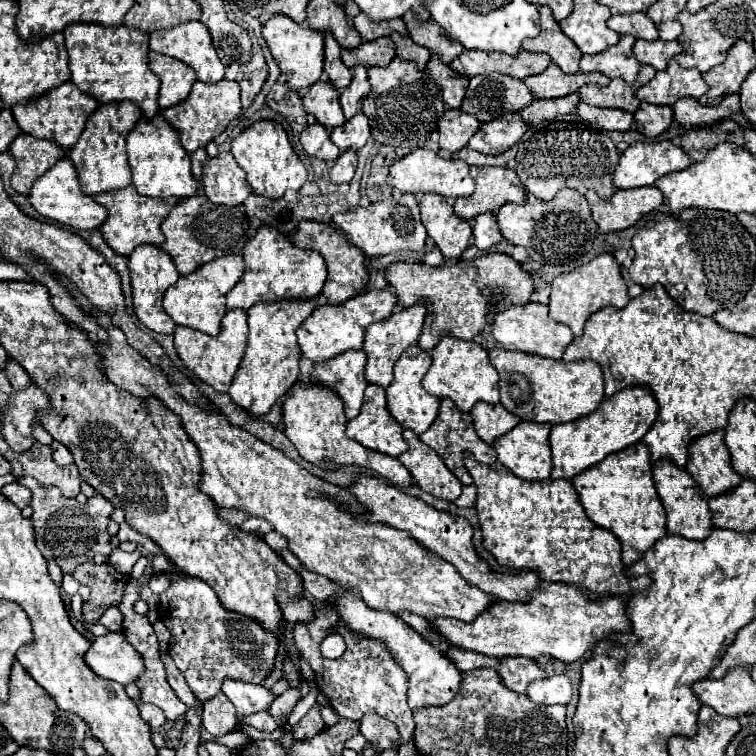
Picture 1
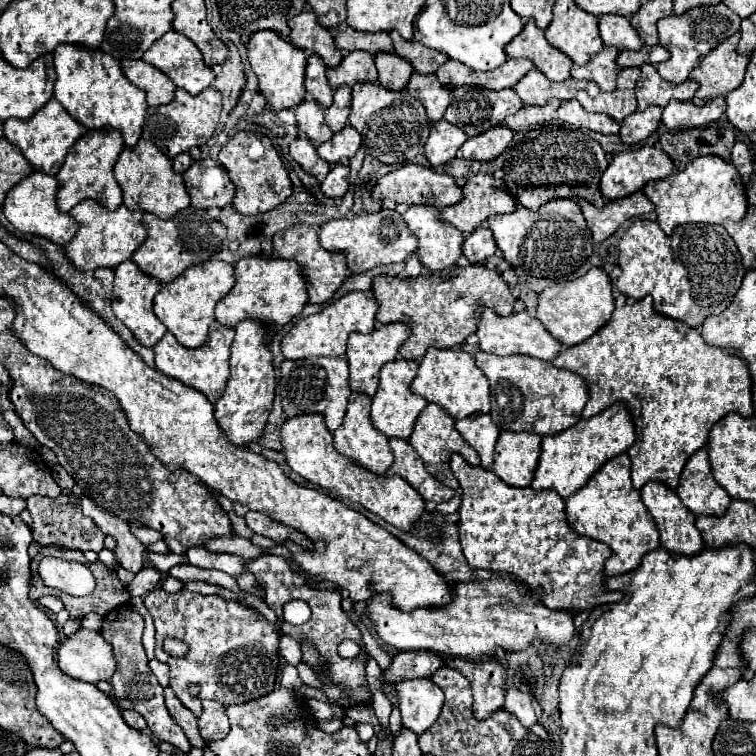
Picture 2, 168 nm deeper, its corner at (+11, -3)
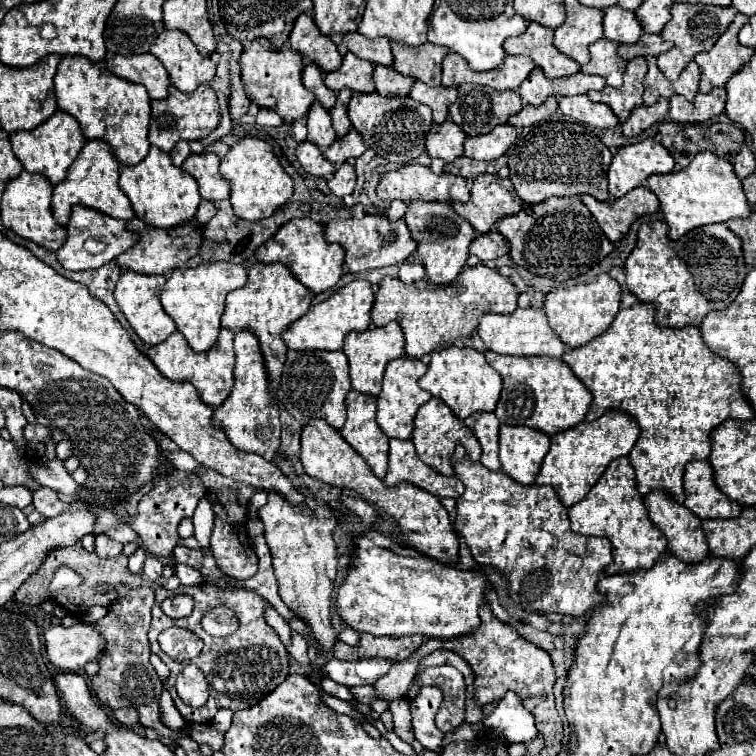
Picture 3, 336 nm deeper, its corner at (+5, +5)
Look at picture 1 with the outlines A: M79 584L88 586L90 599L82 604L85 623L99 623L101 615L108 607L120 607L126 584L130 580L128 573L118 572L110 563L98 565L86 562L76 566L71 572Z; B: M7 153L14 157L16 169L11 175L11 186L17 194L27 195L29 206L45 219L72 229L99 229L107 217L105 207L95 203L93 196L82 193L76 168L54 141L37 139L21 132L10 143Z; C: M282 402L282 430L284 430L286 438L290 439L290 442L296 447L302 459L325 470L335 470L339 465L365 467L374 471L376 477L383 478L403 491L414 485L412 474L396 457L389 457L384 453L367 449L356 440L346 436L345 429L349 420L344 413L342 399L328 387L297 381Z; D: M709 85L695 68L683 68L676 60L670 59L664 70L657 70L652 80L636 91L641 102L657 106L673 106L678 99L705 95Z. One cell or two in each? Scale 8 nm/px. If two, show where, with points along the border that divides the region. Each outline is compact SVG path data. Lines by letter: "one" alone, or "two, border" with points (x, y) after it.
A: one
B: two, border (65, 156), (62, 156), (50, 166), (31, 185), (27, 194)
C: one
D: one

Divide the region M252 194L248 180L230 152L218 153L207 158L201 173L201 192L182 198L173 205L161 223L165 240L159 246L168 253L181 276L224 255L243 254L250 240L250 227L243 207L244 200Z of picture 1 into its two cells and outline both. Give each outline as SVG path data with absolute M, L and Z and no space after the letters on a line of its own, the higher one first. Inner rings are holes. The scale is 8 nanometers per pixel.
M230 152L207 158L201 173L201 192L214 205L236 207L252 194L248 180Z
M200 192L193 197L182 198L173 205L168 216L161 223L165 240L159 246L168 253L181 276L224 255L243 254L244 246L250 240L250 227L243 204L236 207L214 205Z

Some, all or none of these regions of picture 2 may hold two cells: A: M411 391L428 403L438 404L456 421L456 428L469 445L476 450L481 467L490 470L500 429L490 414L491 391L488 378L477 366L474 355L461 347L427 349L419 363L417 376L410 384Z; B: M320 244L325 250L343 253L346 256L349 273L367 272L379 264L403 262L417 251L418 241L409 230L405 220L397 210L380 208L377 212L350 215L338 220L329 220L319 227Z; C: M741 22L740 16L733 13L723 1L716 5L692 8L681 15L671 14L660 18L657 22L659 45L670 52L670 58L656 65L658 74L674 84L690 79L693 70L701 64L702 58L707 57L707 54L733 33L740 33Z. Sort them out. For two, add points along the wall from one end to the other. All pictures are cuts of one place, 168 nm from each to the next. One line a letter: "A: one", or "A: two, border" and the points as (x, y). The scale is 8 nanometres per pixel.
A: two, border (489, 413), (471, 413), (460, 417), (456, 421)
B: one
C: one

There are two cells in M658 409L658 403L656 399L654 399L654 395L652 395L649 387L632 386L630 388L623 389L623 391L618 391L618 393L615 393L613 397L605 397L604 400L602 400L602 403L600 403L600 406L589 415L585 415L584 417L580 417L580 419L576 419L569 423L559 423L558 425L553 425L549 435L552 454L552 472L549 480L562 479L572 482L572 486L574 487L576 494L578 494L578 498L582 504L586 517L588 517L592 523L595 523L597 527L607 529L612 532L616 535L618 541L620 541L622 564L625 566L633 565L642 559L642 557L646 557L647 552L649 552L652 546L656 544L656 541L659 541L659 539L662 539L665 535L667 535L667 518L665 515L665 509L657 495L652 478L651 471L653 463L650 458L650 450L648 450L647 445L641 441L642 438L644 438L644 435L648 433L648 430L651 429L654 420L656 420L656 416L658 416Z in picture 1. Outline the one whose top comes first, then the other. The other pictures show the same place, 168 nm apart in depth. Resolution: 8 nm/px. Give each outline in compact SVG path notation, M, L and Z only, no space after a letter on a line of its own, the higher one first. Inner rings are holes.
M632 386L618 391L613 397L605 397L600 406L589 415L569 423L553 425L549 435L552 454L552 472L549 480L562 479L572 482L575 475L581 475L583 471L590 470L590 467L600 463L608 455L638 443L651 429L658 416L658 409L658 403L649 387Z
M640 440L608 455L572 480L586 517L597 527L612 532L620 541L622 564L625 566L646 557L656 541L667 535L667 518L654 487L652 466L650 450Z

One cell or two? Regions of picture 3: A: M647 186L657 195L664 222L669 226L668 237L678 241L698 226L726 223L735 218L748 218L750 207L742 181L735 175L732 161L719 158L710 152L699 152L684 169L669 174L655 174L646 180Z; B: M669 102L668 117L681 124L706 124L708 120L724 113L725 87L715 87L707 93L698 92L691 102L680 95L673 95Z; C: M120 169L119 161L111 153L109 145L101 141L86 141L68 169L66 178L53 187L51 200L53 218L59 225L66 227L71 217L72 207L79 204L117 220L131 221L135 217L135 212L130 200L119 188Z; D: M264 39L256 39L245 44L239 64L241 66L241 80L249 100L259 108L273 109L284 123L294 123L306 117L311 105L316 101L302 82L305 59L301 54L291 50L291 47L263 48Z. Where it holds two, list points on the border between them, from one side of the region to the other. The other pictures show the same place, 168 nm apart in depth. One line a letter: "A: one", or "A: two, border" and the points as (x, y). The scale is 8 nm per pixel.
A: one
B: one
C: one
D: one

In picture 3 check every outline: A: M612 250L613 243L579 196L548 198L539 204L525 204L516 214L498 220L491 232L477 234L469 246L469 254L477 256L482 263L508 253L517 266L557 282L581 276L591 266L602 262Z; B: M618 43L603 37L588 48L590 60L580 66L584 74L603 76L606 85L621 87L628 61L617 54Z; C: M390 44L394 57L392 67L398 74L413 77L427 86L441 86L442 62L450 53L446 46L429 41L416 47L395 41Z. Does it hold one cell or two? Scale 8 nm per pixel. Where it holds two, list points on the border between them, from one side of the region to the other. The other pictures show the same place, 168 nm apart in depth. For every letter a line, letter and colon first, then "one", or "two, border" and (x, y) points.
A: two, border (495, 227), (509, 244), (508, 252)
B: one
C: one

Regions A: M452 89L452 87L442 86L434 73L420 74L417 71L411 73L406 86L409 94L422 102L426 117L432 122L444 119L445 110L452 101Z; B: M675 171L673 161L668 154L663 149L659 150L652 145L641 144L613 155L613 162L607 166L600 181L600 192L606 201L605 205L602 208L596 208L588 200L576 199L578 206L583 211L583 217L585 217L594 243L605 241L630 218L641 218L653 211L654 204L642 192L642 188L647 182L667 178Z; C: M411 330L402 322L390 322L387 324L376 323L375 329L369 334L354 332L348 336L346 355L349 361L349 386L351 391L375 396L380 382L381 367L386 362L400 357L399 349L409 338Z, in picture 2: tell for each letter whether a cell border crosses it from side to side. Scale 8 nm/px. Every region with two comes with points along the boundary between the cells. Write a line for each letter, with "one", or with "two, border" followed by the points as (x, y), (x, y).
A: one
B: two, border (641, 191), (634, 191), (623, 197), (606, 201)
C: one

